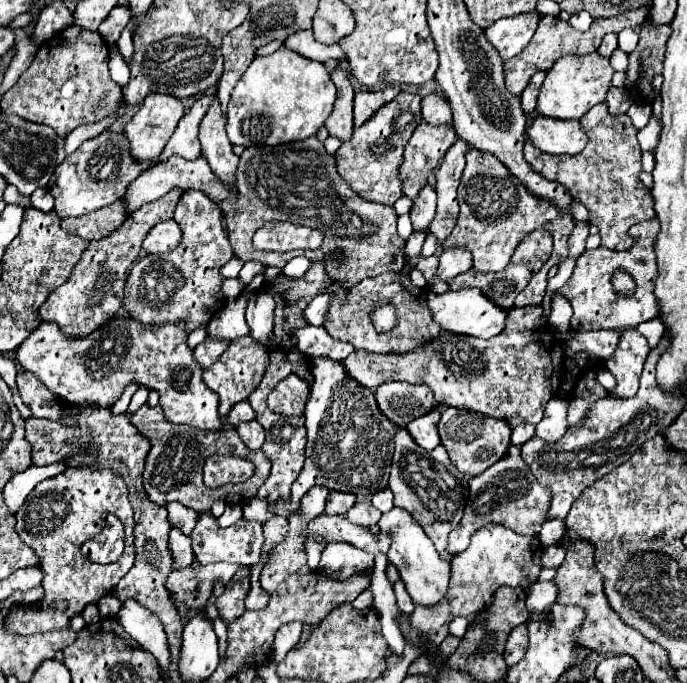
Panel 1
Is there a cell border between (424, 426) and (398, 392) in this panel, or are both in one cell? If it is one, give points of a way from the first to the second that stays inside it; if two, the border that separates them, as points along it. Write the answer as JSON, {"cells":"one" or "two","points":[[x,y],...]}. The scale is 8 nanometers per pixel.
{"cells":"two","points":[[405,428],[405,426],[408,423],[411,423],[414,419],[427,415],[428,413],[430,413],[431,410],[440,408]]}

